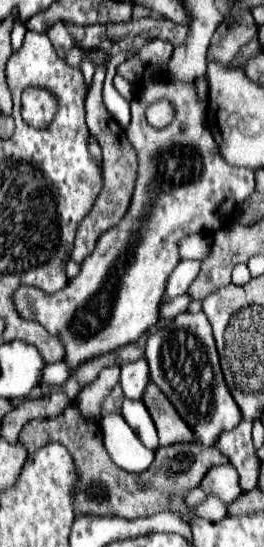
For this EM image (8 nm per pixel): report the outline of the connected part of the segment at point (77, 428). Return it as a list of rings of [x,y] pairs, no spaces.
[[[69,404],[63,414],[47,420],[31,420],[19,434],[19,444],[27,448],[29,454],[37,452],[49,442],[61,442],[69,452],[77,468],[77,486],[73,494],[73,512],[75,516],[93,514],[93,516],[119,516],[135,520],[141,516],[153,516],[157,512],[169,512],[173,494],[185,496],[189,490],[199,486],[205,472],[217,464],[225,464],[227,458],[217,448],[207,448],[199,442],[189,444],[171,444],[159,446],[151,468],[139,474],[125,472],[115,466],[109,458],[99,424],[95,420],[85,420],[79,410]]]

